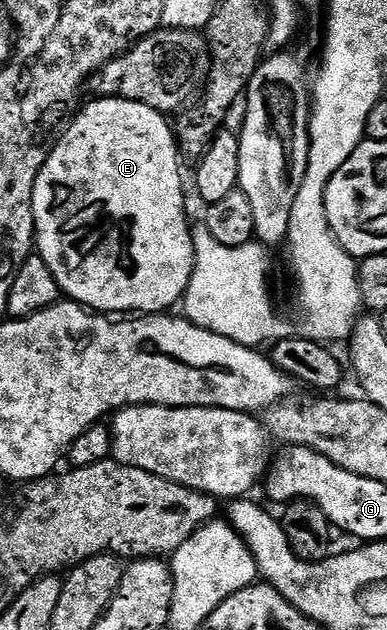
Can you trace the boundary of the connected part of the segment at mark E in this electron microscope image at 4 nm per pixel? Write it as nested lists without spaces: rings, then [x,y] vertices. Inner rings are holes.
[[[104,97],[101,99],[91,100],[91,105],[79,115],[78,118],[71,120],[65,126],[62,138],[57,138],[53,151],[48,155],[48,159],[44,163],[44,167],[40,171],[40,175],[36,179],[36,187],[34,188],[34,239],[36,242],[37,256],[44,259],[44,263],[48,263],[48,271],[52,271],[52,275],[56,279],[59,290],[69,300],[78,302],[79,305],[91,310],[97,311],[103,315],[162,315],[170,309],[174,304],[181,302],[186,295],[186,288],[192,279],[192,271],[194,270],[194,234],[192,232],[191,222],[186,222],[186,197],[182,194],[182,169],[178,166],[180,162],[180,150],[178,142],[175,138],[174,131],[169,121],[163,114],[156,112],[152,107],[144,107],[144,103],[136,103],[135,101],[125,101],[119,97]]]

